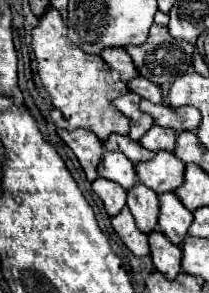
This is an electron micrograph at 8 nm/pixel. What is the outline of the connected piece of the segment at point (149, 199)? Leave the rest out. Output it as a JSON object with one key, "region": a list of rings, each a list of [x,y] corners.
{"region":[[[136,183],[128,191],[128,207],[130,207],[140,231],[150,233],[152,229],[156,229],[156,223],[158,223],[158,195],[152,193],[152,189],[148,189],[142,183]]]}

